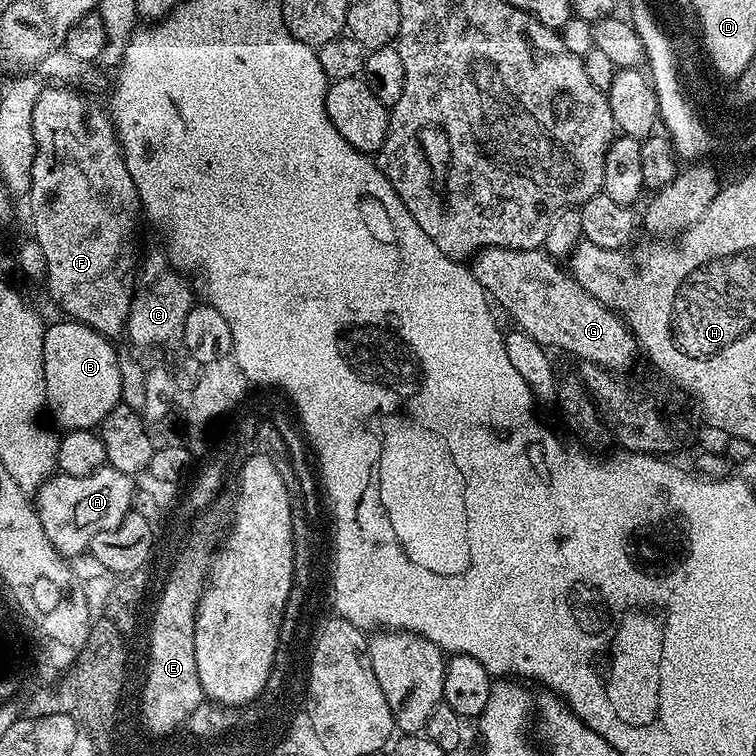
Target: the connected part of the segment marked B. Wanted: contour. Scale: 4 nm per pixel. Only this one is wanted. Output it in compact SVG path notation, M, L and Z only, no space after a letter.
M71 318L61 319L61 324L49 323L44 330L44 381L46 382L47 411L61 424L61 429L71 430L73 428L95 429L114 410L116 404L121 403L120 396L120 360L112 349L113 341L96 332L90 326L77 324Z

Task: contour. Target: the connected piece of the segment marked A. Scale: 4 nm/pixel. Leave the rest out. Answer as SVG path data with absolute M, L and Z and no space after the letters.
M110 466L100 468L94 474L86 474L86 478L70 478L63 474L49 476L34 496L34 507L40 515L42 530L46 530L46 538L50 538L50 542L65 558L87 553L94 534L114 530L133 511L132 483L133 477Z

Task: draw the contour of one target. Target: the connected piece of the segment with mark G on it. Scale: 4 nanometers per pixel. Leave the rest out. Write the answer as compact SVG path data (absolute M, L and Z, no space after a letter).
M481 248L479 252L476 253L474 259L471 261L470 267L474 278L480 285L484 288L485 293L493 301L496 300L500 303L500 308L513 320L515 327L521 332L530 334L530 338L534 338L540 344L543 344L545 349L553 350L552 348L561 348L564 352L569 352L572 356L577 356L577 361L583 362L585 364L596 364L600 368L605 368L608 372L614 372L617 374L627 373L627 368L631 366L636 360L636 352L638 356L638 345L636 343L636 337L632 335L631 330L628 329L627 324L620 319L616 313L611 312L606 306L602 306L602 302L598 302L598 298L594 298L586 290L582 290L582 286L578 286L578 282L572 276L571 271L559 268L557 261L553 257L549 256L547 252L541 250L540 248L535 248L534 250L510 250L509 248Z

